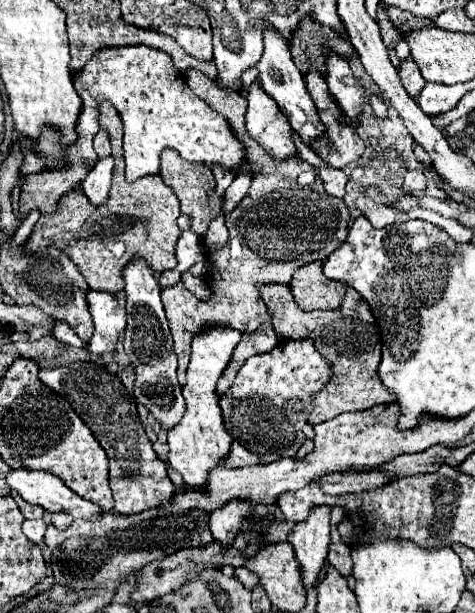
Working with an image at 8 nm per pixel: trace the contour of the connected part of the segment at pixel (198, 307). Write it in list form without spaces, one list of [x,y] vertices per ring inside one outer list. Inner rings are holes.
[[[188,70],[186,80],[196,96],[208,102],[214,112],[224,114],[234,136],[238,138],[238,142],[242,142],[246,154],[240,166],[244,166],[244,162],[252,162],[252,166],[256,166],[260,174],[252,180],[244,202],[240,202],[240,206],[236,206],[236,210],[232,210],[230,214],[224,214],[230,236],[238,238],[230,238],[224,248],[208,252],[208,268],[212,270],[212,274],[206,276],[206,282],[210,296],[206,300],[198,300],[190,290],[184,288],[182,280],[161,292],[164,312],[174,338],[174,352],[178,356],[180,386],[184,386],[186,382],[192,334],[198,334],[208,324],[234,326],[240,332],[252,332],[256,330],[256,326],[270,322],[272,316],[268,306],[264,306],[264,300],[260,298],[260,286],[290,284],[294,272],[300,266],[314,260],[326,260],[346,240],[350,222],[350,212],[344,200],[330,196],[324,190],[320,178],[314,178],[312,184],[302,184],[298,180],[312,166],[308,166],[296,154],[286,162],[276,162],[248,136],[244,128],[246,98],[242,94],[218,88],[214,80],[198,70]],[[214,272],[220,272],[220,278],[216,278]]]

